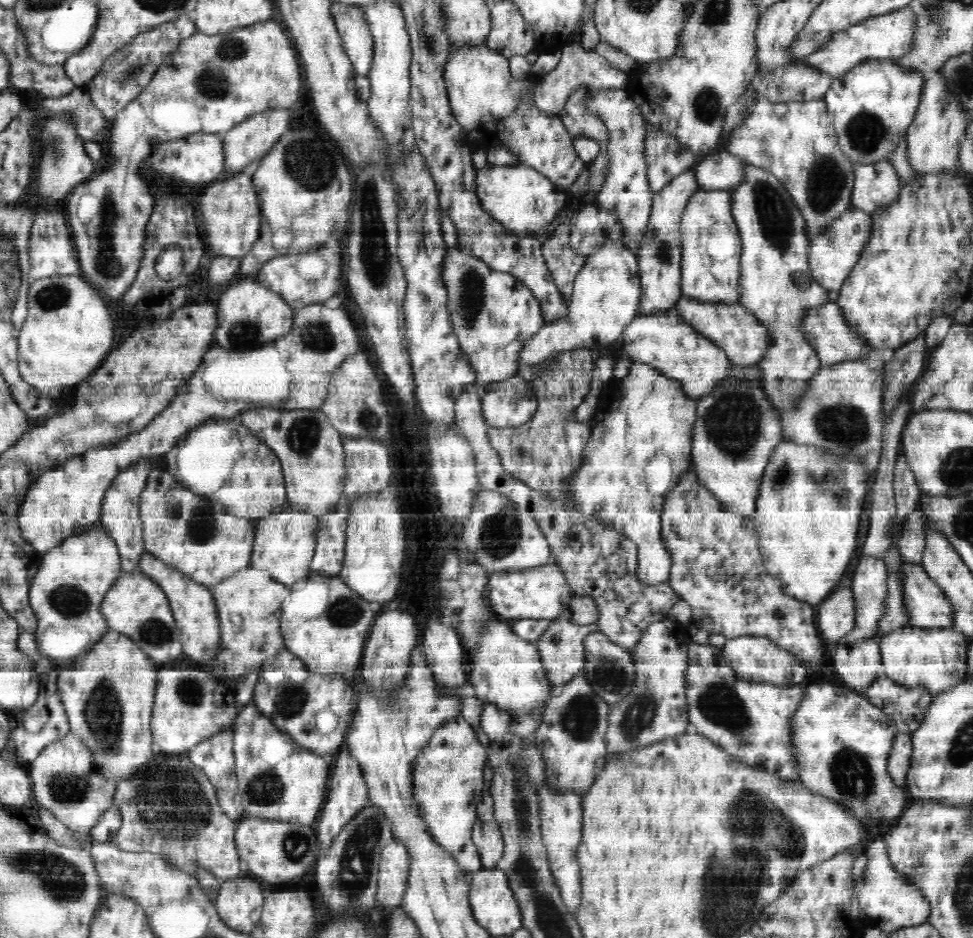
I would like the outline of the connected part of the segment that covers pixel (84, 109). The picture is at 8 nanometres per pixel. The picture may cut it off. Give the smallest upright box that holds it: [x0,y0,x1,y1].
[42,87,108,142]

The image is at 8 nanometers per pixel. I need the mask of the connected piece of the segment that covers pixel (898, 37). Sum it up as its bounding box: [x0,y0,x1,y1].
[801,5,916,80]

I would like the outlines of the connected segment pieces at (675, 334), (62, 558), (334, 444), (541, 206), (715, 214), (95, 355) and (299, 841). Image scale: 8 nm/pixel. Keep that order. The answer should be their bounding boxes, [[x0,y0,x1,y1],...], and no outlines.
[[619,308,734,398],[29,526,122,674],[242,409,345,518],[477,164,568,237],[681,190,742,305],[18,275,117,400],[235,816,321,882]]

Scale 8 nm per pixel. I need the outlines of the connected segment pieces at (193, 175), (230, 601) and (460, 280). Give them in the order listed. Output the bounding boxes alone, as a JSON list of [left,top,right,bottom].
[[150,131,225,182],[210,566,291,676],[442,246,545,397]]

